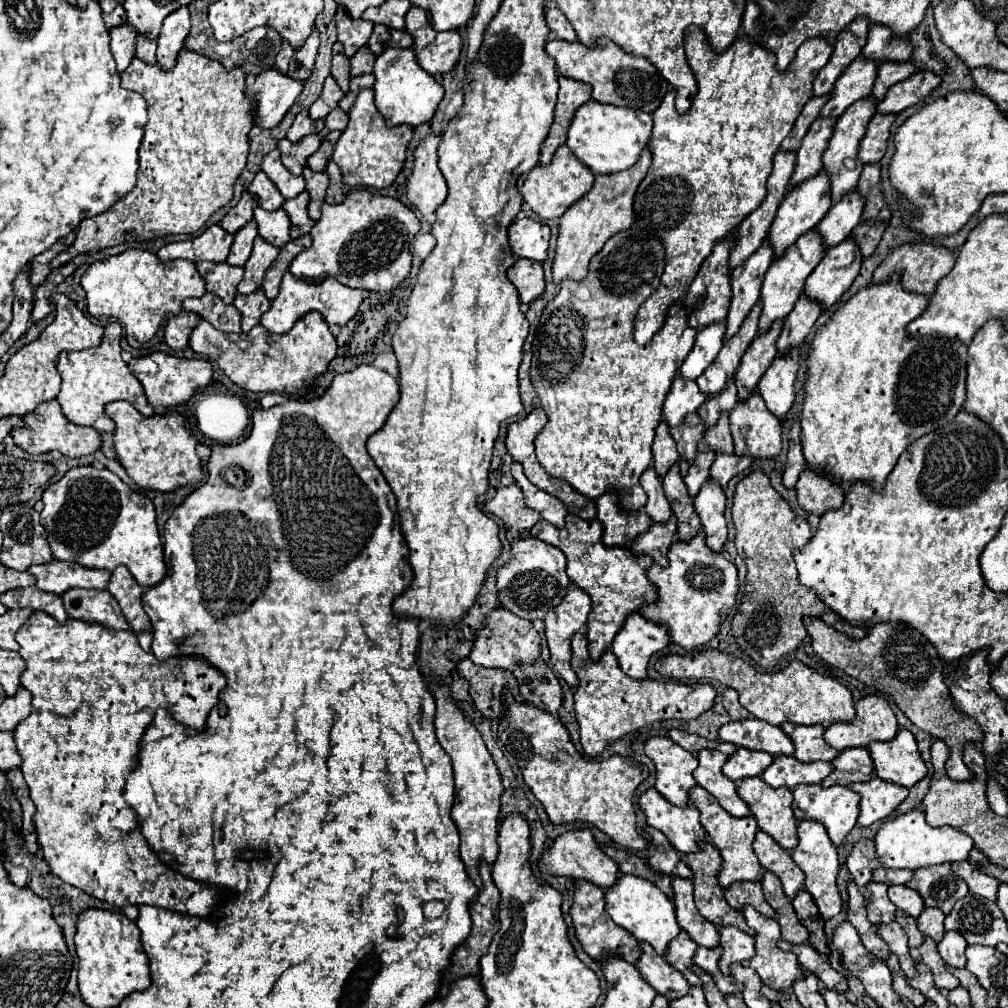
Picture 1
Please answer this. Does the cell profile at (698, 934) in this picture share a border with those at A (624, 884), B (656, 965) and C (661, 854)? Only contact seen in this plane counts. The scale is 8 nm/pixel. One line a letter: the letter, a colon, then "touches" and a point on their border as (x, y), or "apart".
A: touches (675, 915)
B: apart
C: touches (682, 877)

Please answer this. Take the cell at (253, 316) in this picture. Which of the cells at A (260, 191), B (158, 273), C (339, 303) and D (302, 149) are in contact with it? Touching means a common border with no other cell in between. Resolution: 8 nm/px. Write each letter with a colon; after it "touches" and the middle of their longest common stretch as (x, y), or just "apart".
A: apart
B: apart
C: touches (265, 312)
D: apart

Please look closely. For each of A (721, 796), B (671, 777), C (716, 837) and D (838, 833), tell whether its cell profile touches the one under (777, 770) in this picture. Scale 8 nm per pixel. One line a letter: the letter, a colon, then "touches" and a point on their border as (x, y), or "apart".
A: apart
B: apart
C: apart
D: touches (806, 784)

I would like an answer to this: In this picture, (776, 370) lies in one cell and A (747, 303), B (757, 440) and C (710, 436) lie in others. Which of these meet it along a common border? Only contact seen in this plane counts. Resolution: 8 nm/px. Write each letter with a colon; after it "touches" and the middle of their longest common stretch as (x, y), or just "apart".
A: apart
B: touches (767, 405)
C: apart

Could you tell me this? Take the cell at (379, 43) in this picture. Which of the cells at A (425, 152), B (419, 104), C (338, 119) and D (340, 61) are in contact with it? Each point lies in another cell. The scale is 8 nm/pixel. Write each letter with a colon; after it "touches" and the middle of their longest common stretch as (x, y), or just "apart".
A: apart
B: touches (387, 49)
C: apart
D: apart

